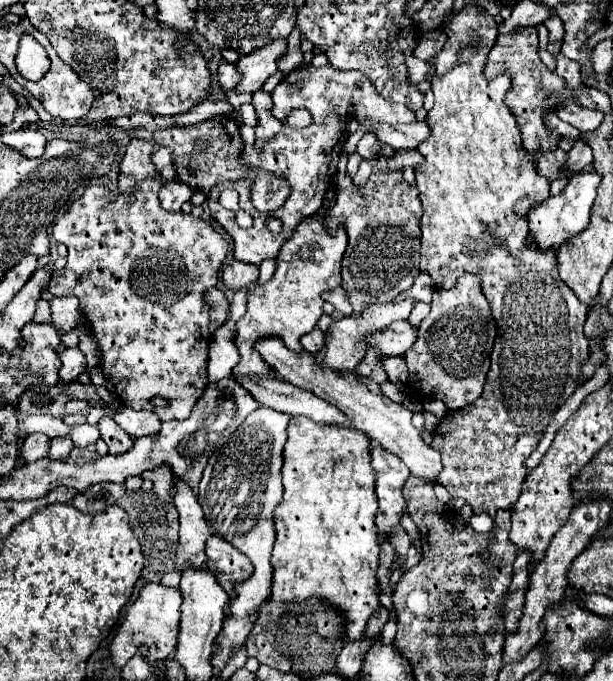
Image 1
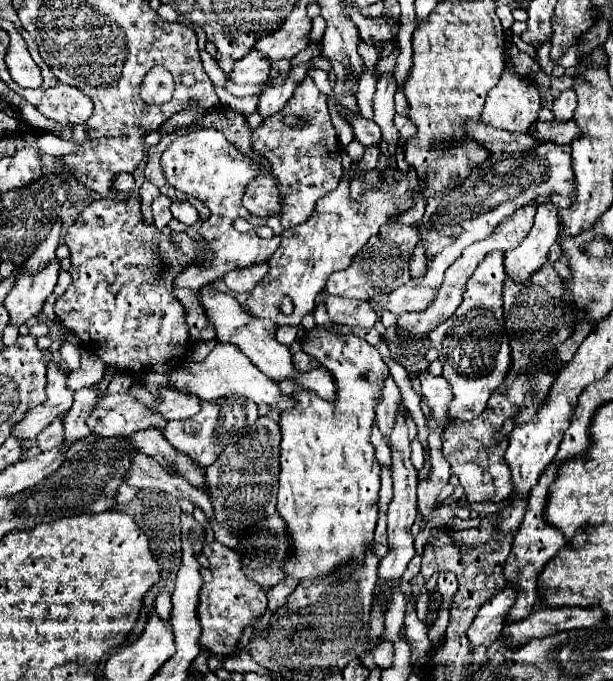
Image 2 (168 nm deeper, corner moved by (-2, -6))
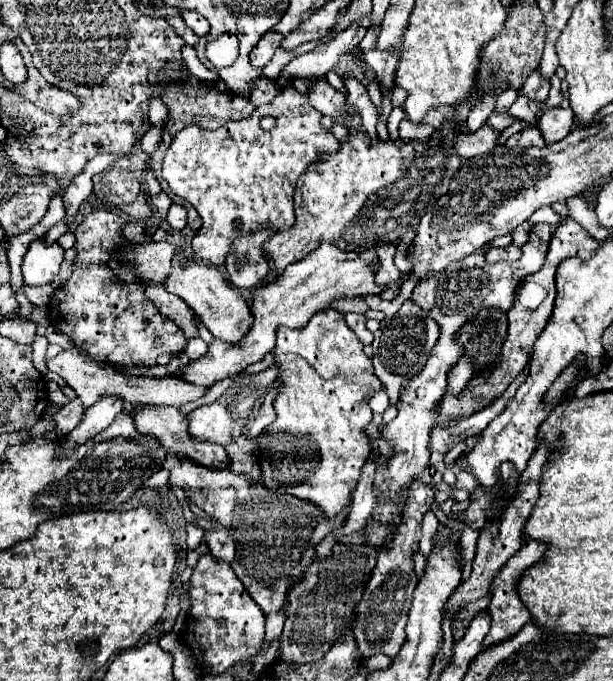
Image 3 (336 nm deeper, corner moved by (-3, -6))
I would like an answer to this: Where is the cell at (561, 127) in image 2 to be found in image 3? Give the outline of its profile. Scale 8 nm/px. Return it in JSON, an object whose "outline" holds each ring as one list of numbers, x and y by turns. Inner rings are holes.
{"outline":[[530,126,530,128,524,128,524,130,516,132,516,134,512,134,512,136,508,138,506,146,510,146,510,148,530,148,530,146,544,148,544,146,548,146,548,144,546,144,546,140,544,140,540,128]]}

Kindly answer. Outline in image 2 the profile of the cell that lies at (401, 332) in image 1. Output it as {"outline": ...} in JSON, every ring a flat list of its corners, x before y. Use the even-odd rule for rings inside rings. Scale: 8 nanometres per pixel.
{"outline":[[315,326,297,336,301,350,315,358,319,366,331,372,337,398,335,402,319,398,315,392,299,390,297,408,283,412,279,418,281,428,281,470,279,470,279,496,277,512,289,528,289,540,293,542,293,554,285,564,285,574,299,582,315,580,331,574,339,564,351,558,363,558,373,540,373,530,377,522,377,502,379,502,379,464,375,458,375,448,369,442,371,424,375,422,375,406,381,398,383,380,389,376,381,354,375,346,367,344,355,332,339,332,333,326]]}

